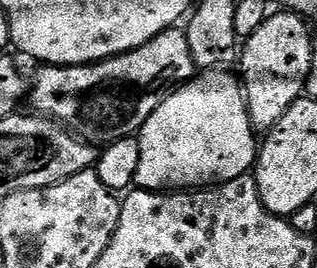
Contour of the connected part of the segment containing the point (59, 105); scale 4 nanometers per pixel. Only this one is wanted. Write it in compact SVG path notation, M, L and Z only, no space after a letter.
M179 27L166 29L141 47L105 61L90 65L43 65L40 70L29 85L29 105L72 129L80 142L96 147L135 137L145 119L161 107L166 97L197 73L189 39Z

